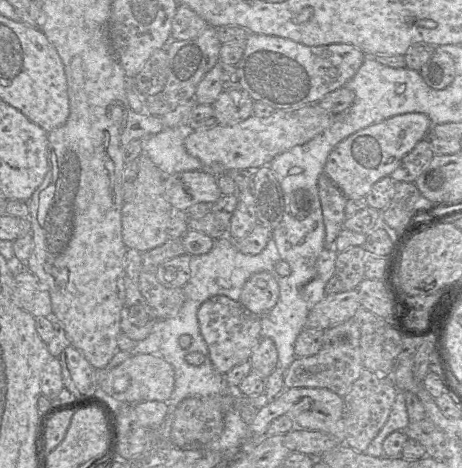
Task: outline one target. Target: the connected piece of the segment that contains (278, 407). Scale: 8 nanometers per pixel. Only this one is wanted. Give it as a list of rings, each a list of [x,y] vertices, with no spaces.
[[[290,388],[285,389],[269,404],[261,408],[248,427],[252,436],[263,436],[266,435],[272,420],[286,415],[294,421],[295,428],[319,430],[332,436],[339,444],[345,444],[346,426],[343,410],[343,397],[327,388]]]

